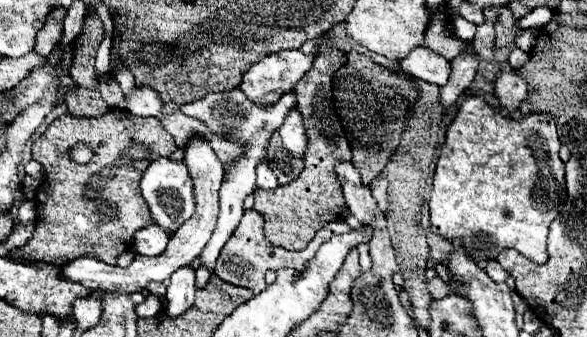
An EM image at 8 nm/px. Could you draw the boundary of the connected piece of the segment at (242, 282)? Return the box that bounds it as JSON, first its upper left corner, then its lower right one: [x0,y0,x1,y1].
[215,208,349,294]

